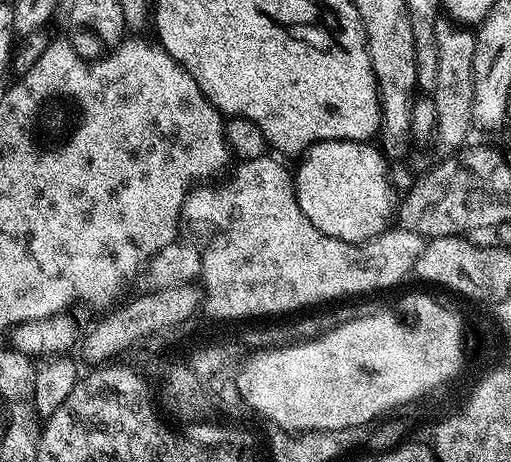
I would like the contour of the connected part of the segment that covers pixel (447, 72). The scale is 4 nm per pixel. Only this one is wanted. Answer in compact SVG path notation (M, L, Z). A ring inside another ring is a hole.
M442 18L434 26L434 42L438 42L438 86L430 98L438 110L436 140L456 150L465 143L468 131L473 131L474 110L474 46L476 34L471 27L451 18ZM461 143L461 144L460 144ZM460 144L460 145L459 145Z

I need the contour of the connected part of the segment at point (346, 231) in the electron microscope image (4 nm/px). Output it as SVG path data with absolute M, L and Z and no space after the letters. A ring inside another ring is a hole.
M324 140L303 153L300 162L294 168L296 201L302 214L306 214L322 234L342 242L360 244L389 227L394 216L392 184L388 181L389 161L375 143Z

